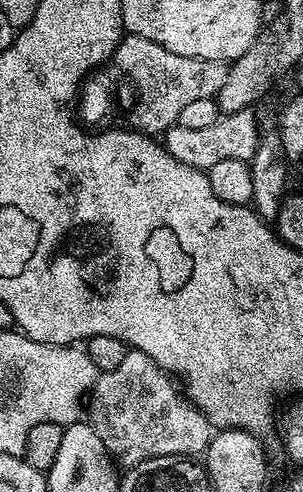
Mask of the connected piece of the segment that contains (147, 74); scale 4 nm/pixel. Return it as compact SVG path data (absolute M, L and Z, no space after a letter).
M131 33L118 42L112 64L127 78L130 76L138 87L138 110L131 115L129 124L151 135L165 134L170 126L177 125L180 111L184 111L187 103L205 97L217 98L227 70L221 61L172 55L172 51L164 51L164 47L152 43L152 39L140 39L140 35Z

